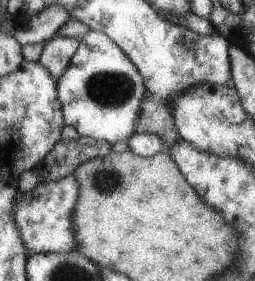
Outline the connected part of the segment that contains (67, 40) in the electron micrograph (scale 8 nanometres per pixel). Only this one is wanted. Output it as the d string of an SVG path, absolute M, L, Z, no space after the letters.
M57 34L44 43L37 61L57 80L69 67L73 55L80 46L80 40Z

